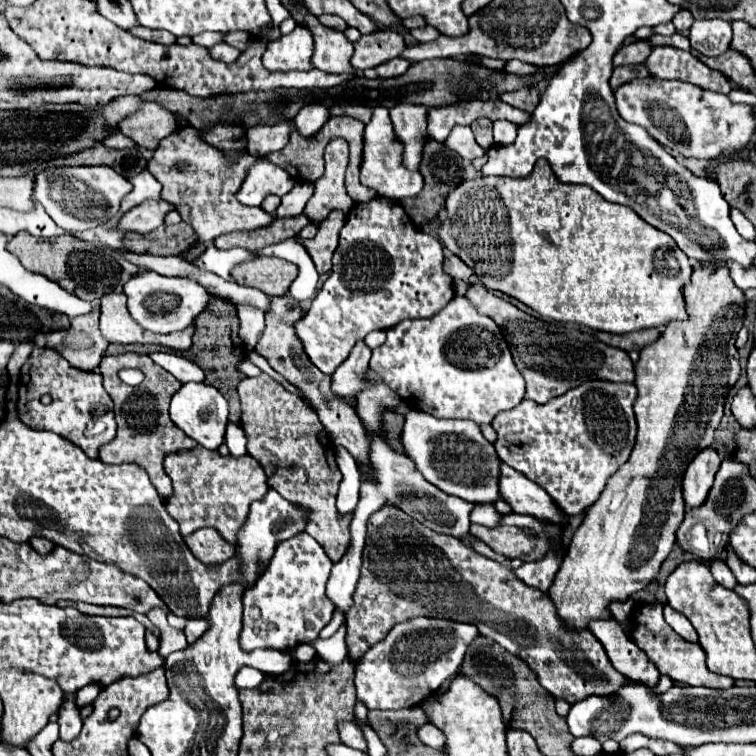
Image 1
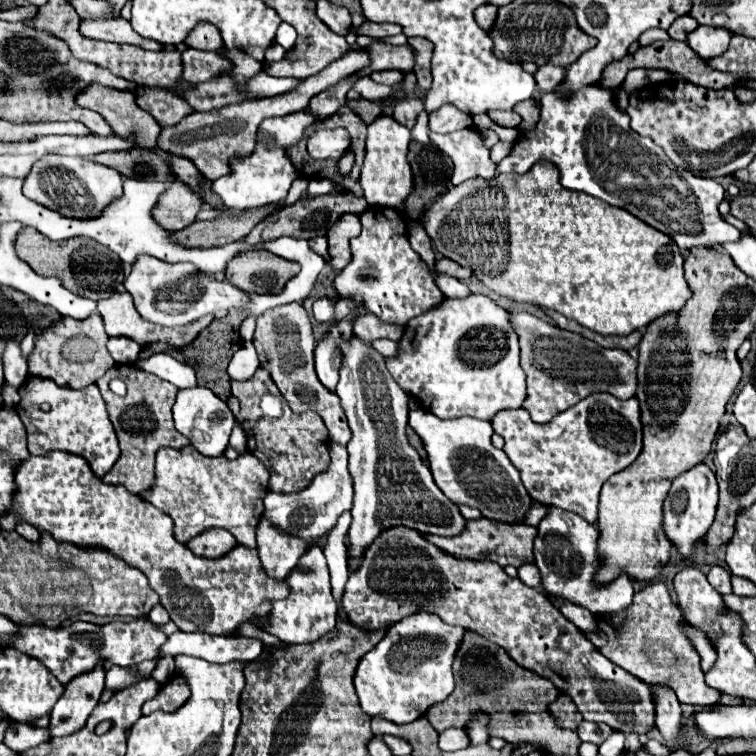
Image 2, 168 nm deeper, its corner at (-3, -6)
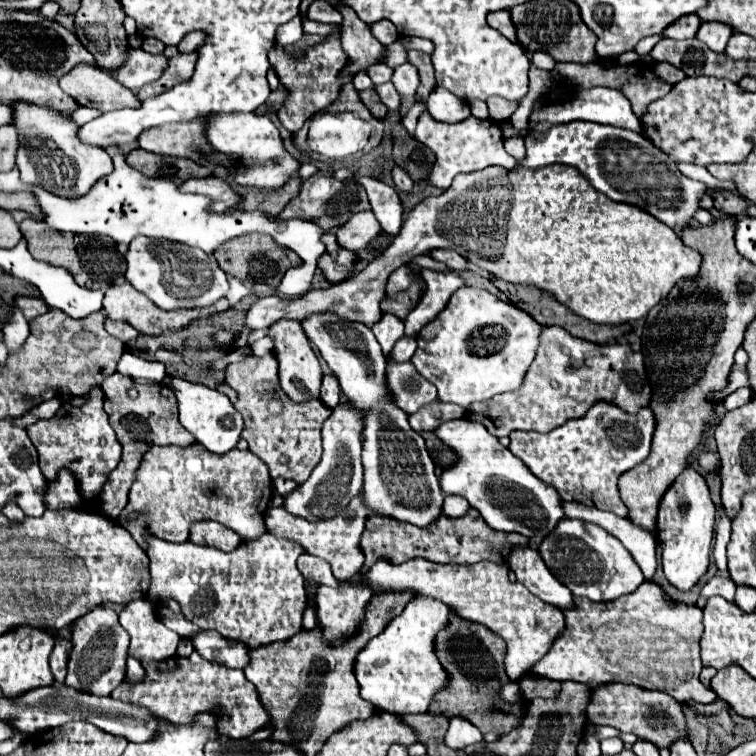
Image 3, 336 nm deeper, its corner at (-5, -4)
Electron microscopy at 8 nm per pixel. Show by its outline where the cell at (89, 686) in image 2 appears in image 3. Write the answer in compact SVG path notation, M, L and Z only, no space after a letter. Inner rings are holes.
M95 606L83 618L79 618L73 628L73 652L67 664L65 684L87 694L109 696L125 676L125 660L129 648L129 634L119 626L117 614L109 606Z

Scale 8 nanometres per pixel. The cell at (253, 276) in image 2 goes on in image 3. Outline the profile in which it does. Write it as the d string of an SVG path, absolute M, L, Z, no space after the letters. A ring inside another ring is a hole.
M247 234L241 238L233 238L229 242L225 242L219 250L215 250L213 254L219 262L219 266L233 278L243 280L243 282L263 282L269 286L277 286L281 282L281 278L285 276L285 272L289 268L299 266L301 258L289 250L289 248L281 248L273 242L271 236L265 234Z

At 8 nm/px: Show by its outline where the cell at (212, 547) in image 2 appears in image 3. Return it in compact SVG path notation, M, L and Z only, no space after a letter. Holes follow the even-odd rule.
M197 522L197 524L193 524L189 540L193 544L219 548L223 552L231 552L241 544L239 534L235 534L233 530L225 528L219 522Z

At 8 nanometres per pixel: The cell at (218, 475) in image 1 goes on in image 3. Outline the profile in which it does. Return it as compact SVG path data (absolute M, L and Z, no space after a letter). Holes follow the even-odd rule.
M197 442L191 446L153 446L145 456L137 470L135 482L129 492L129 504L125 506L125 514L139 512L141 516L133 522L125 522L123 526L131 532L131 536L137 540L139 546L145 548L143 538L147 534L153 534L157 538L169 540L169 542L187 542L189 540L189 528L195 522L203 520L215 520L223 526L235 530L243 540L261 538L265 532L263 514L269 508L269 502L273 498L273 480L269 476L267 464L251 454L249 450L231 450L227 454L211 454Z

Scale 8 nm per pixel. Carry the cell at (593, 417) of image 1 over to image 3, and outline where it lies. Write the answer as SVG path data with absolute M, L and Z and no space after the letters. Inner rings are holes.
M595 402L583 418L571 418L571 422L547 434L513 430L509 434L509 450L525 462L541 482L553 486L563 500L627 516L627 508L619 498L617 478L647 458L653 430L655 418L649 408L627 414L613 402Z

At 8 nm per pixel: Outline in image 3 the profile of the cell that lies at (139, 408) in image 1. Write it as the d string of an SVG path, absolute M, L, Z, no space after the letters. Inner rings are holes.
M113 372L111 376L107 376L103 380L101 388L105 392L105 412L109 416L109 422L113 426L115 434L117 434L117 440L123 446L123 458L117 464L117 468L109 474L109 480L105 482L103 492L99 496L103 514L115 520L127 504L129 488L135 480L135 474L139 470L139 464L141 464L141 458L145 456L145 452L149 452L149 448L155 444L159 444L159 446L163 446L163 444L187 446L187 444L193 444L195 438L179 424L177 400L169 388L165 388L165 386L143 386L143 384L137 384L119 372ZM129 388L135 388L139 392L139 396L129 398L129 394L127 394Z

